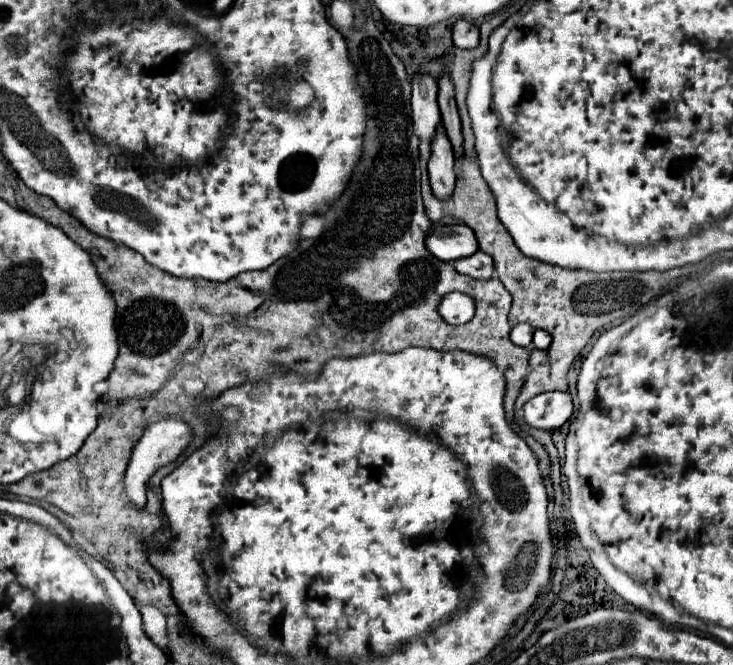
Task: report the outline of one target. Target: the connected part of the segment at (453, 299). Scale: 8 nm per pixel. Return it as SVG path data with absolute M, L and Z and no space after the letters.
M451 292L447 296L443 296L441 304L439 304L439 314L447 324L465 324L473 318L475 314L475 302L459 292Z

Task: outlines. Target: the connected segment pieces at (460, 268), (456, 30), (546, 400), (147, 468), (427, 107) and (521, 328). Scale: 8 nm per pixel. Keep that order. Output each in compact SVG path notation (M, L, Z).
M477 250L475 254L471 254L467 258L455 260L455 270L459 274L467 274L477 280L487 280L493 276L493 260L489 254Z
M457 20L453 26L453 44L457 48L473 50L479 46L479 28L469 20Z
M543 392L525 404L525 422L531 428L557 430L573 414L569 392Z
M159 418L157 422L151 422L145 430L145 434L141 436L141 440L135 444L125 478L123 478L123 492L125 496L131 500L133 506L143 508L143 504L147 504L147 482L149 478L161 468L167 466L171 462L175 462L179 458L179 454L191 444L193 440L193 430L187 422L177 420L177 418Z
M415 76L413 82L413 96L411 96L411 116L413 116L413 130L419 140L433 142L437 128L441 124L441 112L437 104L437 82L431 76Z
M529 324L513 326L513 330L511 330L511 342L513 344L527 348L531 344L531 340L533 340L533 328Z

